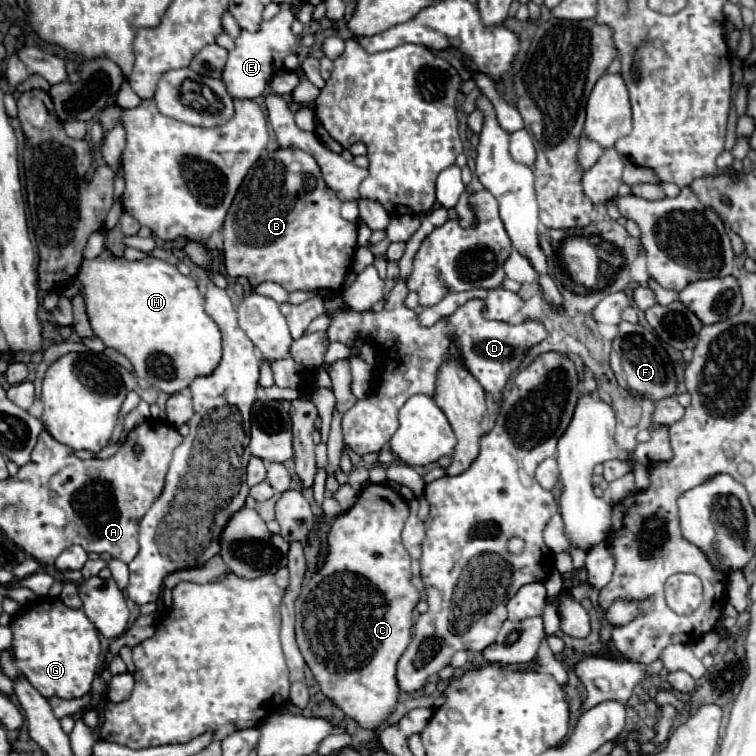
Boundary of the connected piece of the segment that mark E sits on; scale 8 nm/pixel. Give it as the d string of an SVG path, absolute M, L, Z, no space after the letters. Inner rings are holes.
M284 3L280 13L274 19L260 23L260 31L254 31L254 33L244 31L244 29L240 31L240 35L234 39L236 47L228 51L228 61L222 71L222 83L228 87L228 93L232 97L256 99L264 93L266 85L272 79L274 69L282 67L284 57L292 53L298 43L298 39L292 35L292 29L290 29L294 19L296 19L294 7L290 3Z

